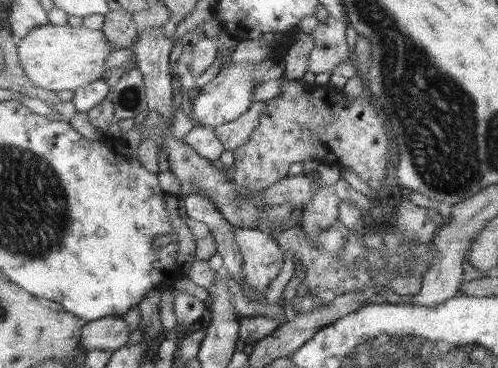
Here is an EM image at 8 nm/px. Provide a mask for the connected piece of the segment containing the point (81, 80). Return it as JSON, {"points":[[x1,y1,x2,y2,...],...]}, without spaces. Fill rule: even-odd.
{"points":[[49,23,34,28,29,35,18,41,19,60,27,76,37,86,55,92,61,92,61,90,71,90,74,92,78,88,86,87,88,84,101,79,103,74,108,73,105,68,107,58,115,52,115,49,109,44,108,38,102,29,92,30,82,24,75,27,70,25,59,26]]}

